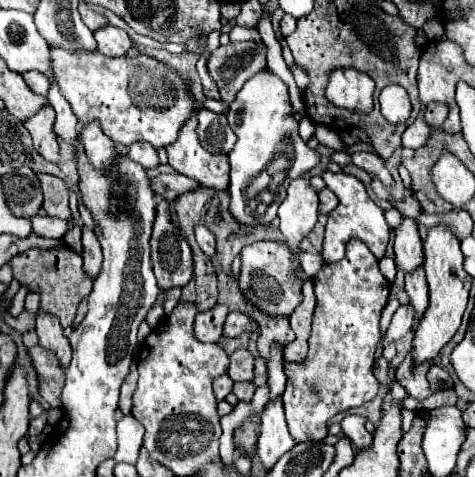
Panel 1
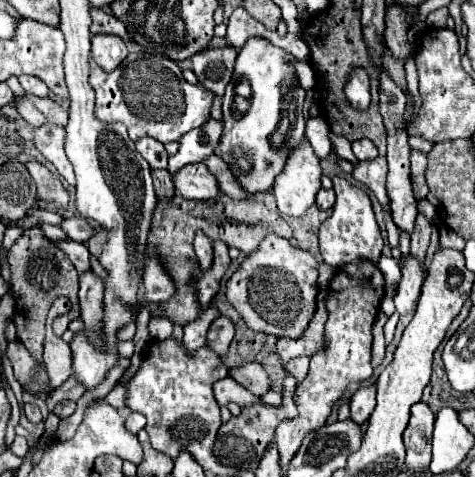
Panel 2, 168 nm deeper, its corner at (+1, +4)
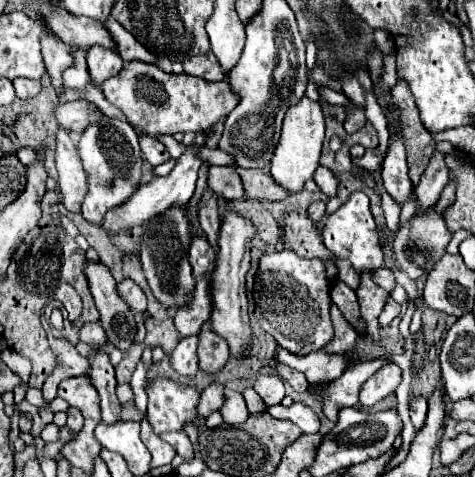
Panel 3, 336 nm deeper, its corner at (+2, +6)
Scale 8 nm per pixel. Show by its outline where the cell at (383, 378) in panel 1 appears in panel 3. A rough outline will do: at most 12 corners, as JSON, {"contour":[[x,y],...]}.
{"contour":[[361,276],[357,300],[367,334],[379,340],[378,317],[389,293]]}

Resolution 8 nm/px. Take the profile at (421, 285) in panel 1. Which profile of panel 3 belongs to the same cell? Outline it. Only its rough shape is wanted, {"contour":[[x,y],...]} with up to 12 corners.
{"contour":[[435,152],[415,188],[417,212],[433,208],[447,186],[443,154]]}

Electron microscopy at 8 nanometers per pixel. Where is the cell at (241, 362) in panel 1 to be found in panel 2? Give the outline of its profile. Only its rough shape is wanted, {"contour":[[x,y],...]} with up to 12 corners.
{"contour":[[258,362],[232,368],[230,376],[256,396],[272,388]]}

